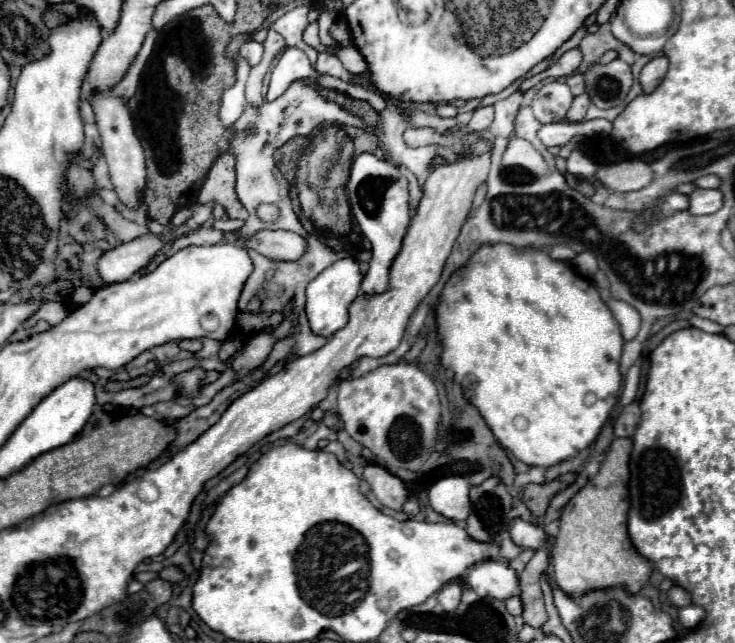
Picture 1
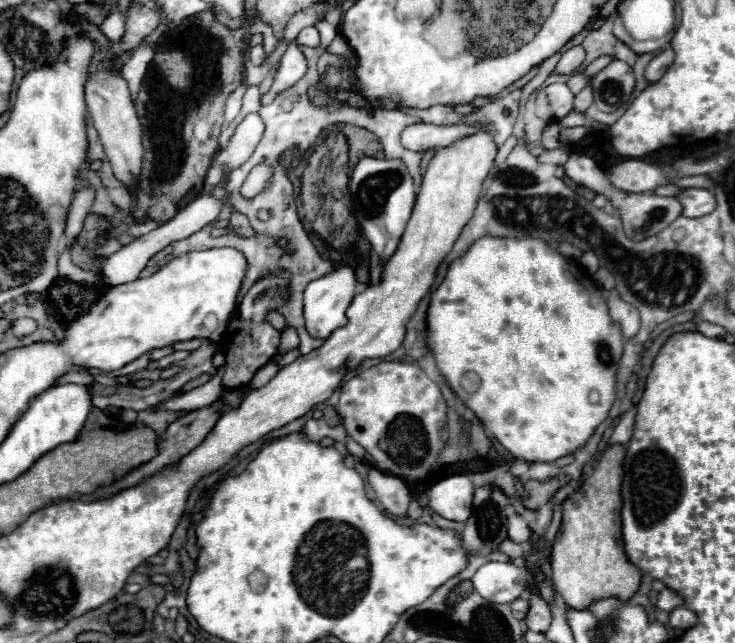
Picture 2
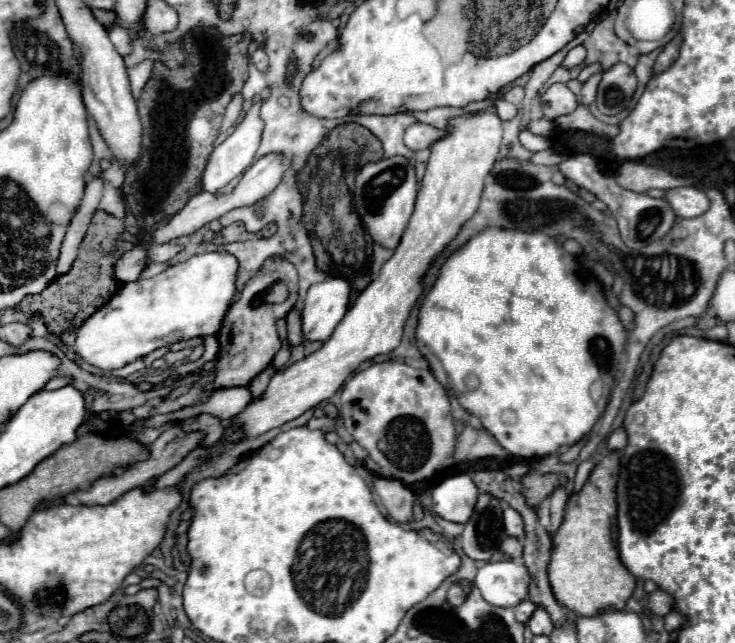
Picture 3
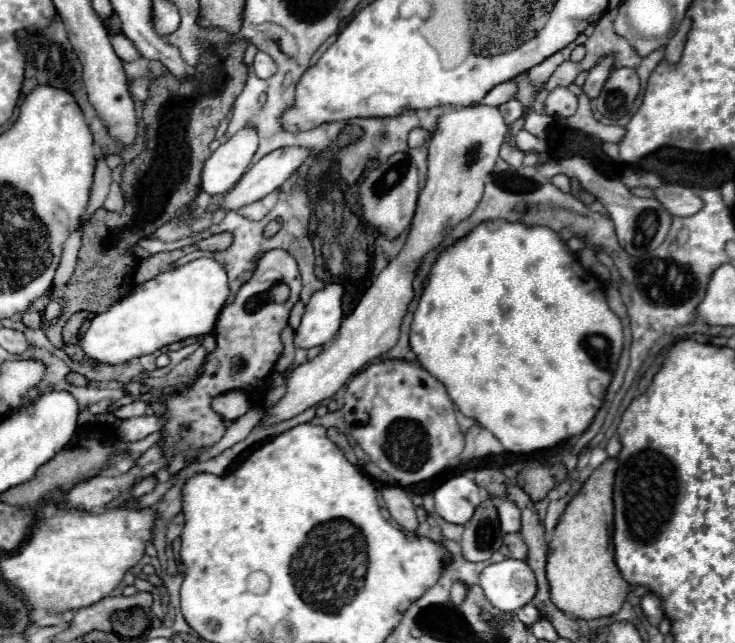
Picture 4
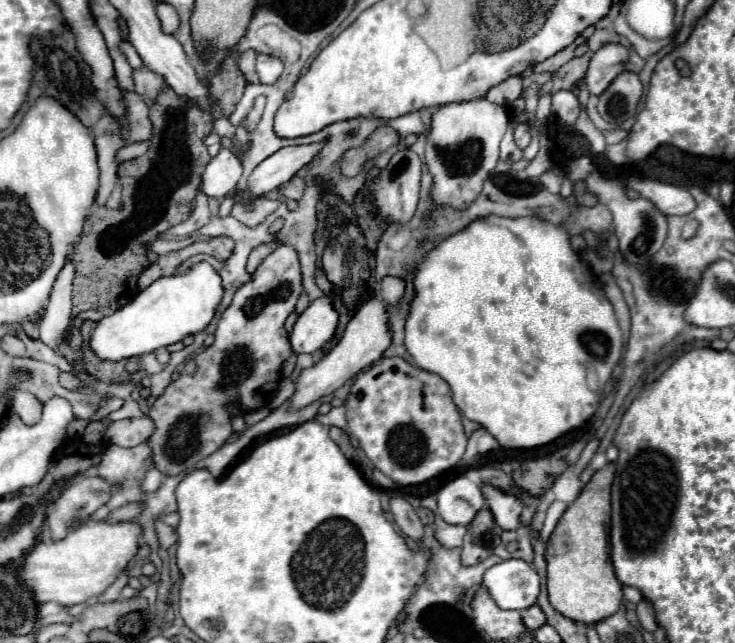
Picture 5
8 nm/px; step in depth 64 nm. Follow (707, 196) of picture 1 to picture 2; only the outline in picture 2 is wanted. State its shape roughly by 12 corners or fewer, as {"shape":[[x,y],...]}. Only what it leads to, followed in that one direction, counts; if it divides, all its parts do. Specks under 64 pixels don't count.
{"shape":[[684,188],[676,198],[682,216],[704,216],[716,206],[712,192]]}

